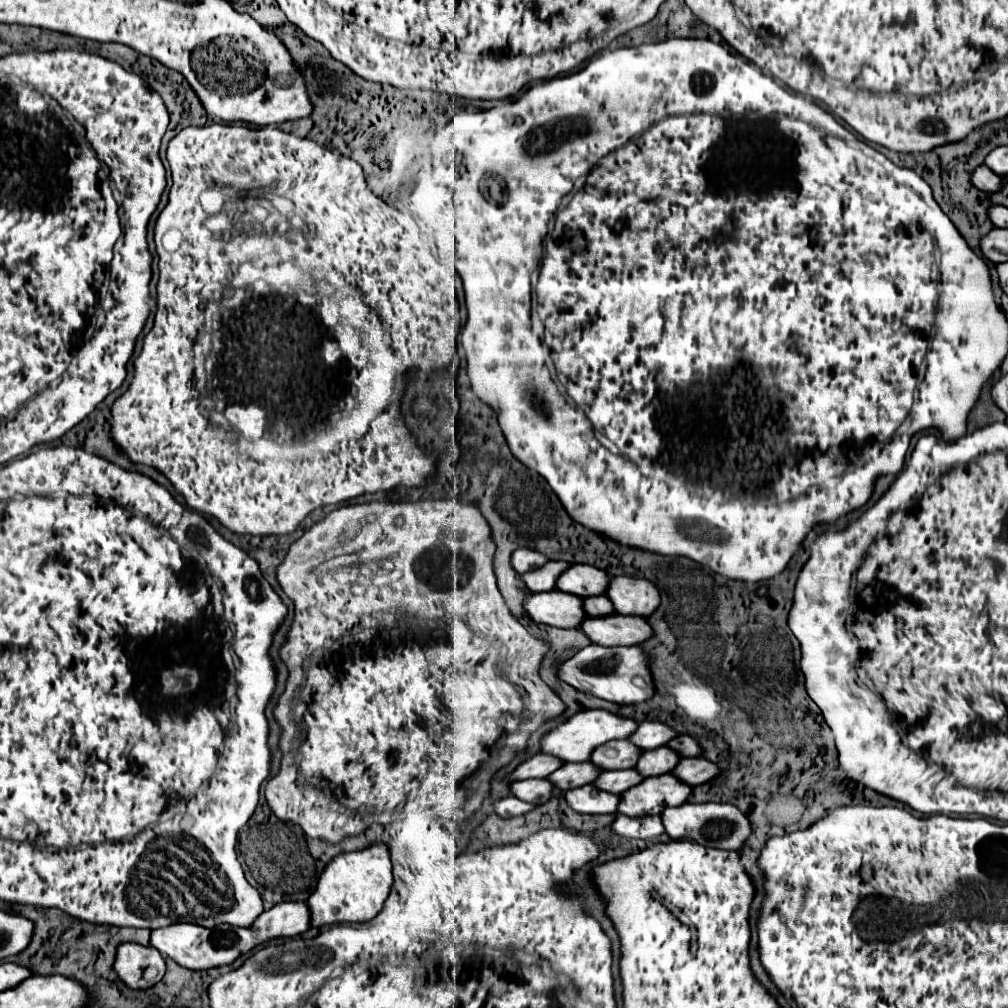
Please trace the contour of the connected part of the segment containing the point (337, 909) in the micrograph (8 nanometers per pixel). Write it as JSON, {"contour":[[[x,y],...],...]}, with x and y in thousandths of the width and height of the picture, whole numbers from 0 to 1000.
{"contour":[[[370,836],[370,840],[362,840],[358,844],[348,844],[342,848],[334,848],[320,862],[314,882],[305,892],[309,902],[309,918],[328,918],[328,916],[352,916],[370,912],[388,882],[390,876],[390,856],[388,844],[382,836]]]}

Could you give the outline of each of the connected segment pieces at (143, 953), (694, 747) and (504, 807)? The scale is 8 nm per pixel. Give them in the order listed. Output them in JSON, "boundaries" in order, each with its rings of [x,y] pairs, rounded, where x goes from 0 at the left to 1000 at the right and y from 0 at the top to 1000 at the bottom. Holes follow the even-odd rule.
{"boundaries":[[[[120,936],[116,939],[112,963],[126,979],[148,981],[164,967],[164,951],[152,939],[142,939],[136,936]],[[144,963],[150,963],[146,971],[144,971]]],[[[672,729],[670,733],[666,733],[662,737],[662,741],[672,745],[676,751],[691,751],[695,747],[691,735],[688,731],[684,731],[684,729]]],[[[499,791],[499,793],[493,793],[489,797],[489,805],[495,811],[511,811],[511,809],[519,809],[519,807],[523,807],[527,803],[529,803],[527,797],[519,797],[515,793],[511,793],[511,791]]]]}

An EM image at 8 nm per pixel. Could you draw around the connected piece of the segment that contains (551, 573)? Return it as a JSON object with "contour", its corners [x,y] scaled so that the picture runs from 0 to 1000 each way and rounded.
{"contour":[[[543,557],[539,563],[533,563],[529,566],[523,566],[517,572],[517,576],[521,578],[521,582],[527,586],[527,588],[535,588],[535,586],[545,586],[549,584],[549,578],[551,578],[551,572],[553,568],[559,564],[563,564],[564,559],[559,559],[559,557]]]}

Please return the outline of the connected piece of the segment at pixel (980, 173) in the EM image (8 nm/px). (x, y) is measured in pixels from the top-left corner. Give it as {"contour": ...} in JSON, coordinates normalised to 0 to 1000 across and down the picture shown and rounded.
{"contour":[[[973,164],[973,166],[969,166],[967,170],[965,170],[965,174],[963,174],[963,178],[961,178],[971,189],[977,189],[977,191],[985,191],[985,189],[989,189],[991,186],[993,186],[993,176],[991,174],[987,174],[981,166],[977,166],[977,164]]]}

